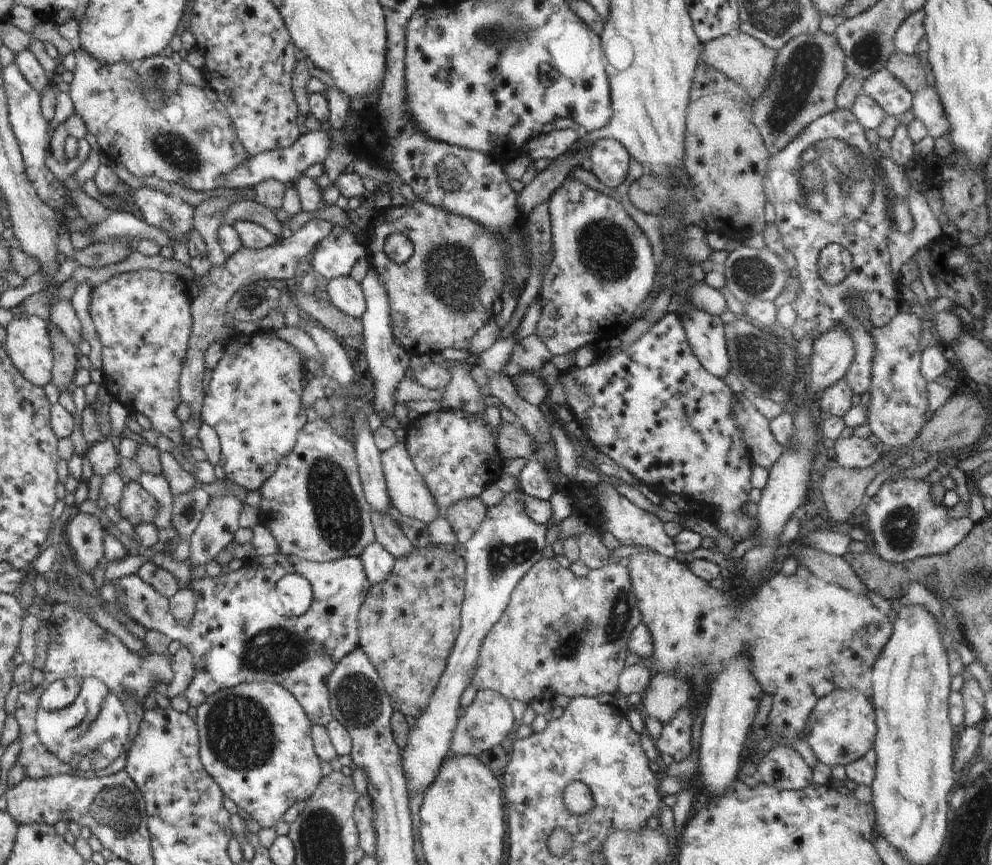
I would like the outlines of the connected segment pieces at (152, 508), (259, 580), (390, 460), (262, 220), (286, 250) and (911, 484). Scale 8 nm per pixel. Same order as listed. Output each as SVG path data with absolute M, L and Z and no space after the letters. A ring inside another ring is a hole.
M138 480L125 484L117 510L121 518L126 519L133 528L142 523L152 523L158 509L159 502L144 490Z
M280 552L262 556L258 554L253 559L245 561L234 572L220 574L214 578L206 576L193 581L197 612L194 613L189 626L185 625L185 628L180 628L174 632L174 618L170 618L170 622L166 622L166 610L162 606L164 598L152 586L135 574L111 580L115 585L117 602L125 614L129 615L129 618L144 626L147 631L158 630L158 632L166 634L168 638L178 640L182 645L188 646L192 650L194 679L183 692L183 695L188 699L189 706L197 707L211 694L242 683L271 682L283 686L296 698L312 725L326 726L333 719L327 687L328 677L338 662L359 645L359 610L371 585L360 557L316 562L287 557ZM295 572L310 582L313 597L304 616L298 616L298 618L280 616L280 620L288 622L288 626L286 626L286 624L280 624L278 616L268 608L268 592L276 586L276 582L280 578Z
M398 442L387 451L381 452L381 467L385 476L390 503L396 507L401 516L413 518L429 525L443 512L430 494L422 475L416 470L404 443Z
M240 201L234 203L225 214L225 222L231 225L234 221L248 221L265 228L277 239L282 233L288 233L286 226L278 221L273 211L262 206L258 201Z
M310 219L299 230L288 233L284 240L278 241L274 246L260 250L250 250L243 246L238 252L229 256L223 265L212 267L207 276L197 276L196 274L194 284L197 286L198 294L191 302L193 325L179 378L181 400L189 404L190 418L196 417L201 420L201 410L205 397L202 390L205 372L204 354L208 350L208 346L216 340L227 341L234 333L233 328L226 325L225 321L228 301L236 294L237 290L254 284L254 282L260 282L260 280L299 278L298 260L308 256L317 244L322 242L322 239L329 236L332 229L333 224L330 221Z
M900 477L897 480L884 481L876 494L865 500L862 510L867 516L870 544L873 545L874 553L883 561L889 562L891 565L898 565L920 557L941 555L962 542L963 538L972 530L975 523L968 515L957 519L950 518L949 509L936 503L930 489L930 484L926 478L914 480Z

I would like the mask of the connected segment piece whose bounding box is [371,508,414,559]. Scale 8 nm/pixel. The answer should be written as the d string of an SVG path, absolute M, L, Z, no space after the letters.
M371 508L371 521L375 540L381 544L395 559L404 558L414 550L412 543L401 531L400 524L390 515L383 515Z

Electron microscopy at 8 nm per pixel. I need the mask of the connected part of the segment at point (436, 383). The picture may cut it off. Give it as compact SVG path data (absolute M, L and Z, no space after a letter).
M411 355L408 373L412 380L428 390L442 390L451 379L449 370L433 363L431 355Z

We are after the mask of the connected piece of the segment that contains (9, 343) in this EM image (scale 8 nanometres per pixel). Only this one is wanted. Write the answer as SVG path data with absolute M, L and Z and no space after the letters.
M18 313L6 329L6 342L3 346L11 358L12 364L20 371L20 374L32 384L44 388L51 382L51 370L53 369L53 352L49 337L49 321L36 315Z

